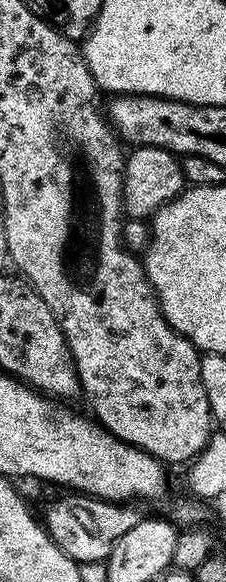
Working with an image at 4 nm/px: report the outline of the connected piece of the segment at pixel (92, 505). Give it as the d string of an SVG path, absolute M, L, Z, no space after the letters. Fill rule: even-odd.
M61 494L58 500L53 500L45 508L43 523L49 531L51 539L60 546L63 554L84 566L108 561L111 550L115 550L115 542L127 534L143 519L142 513L133 509L129 502L114 502L99 500L95 496L84 494Z

